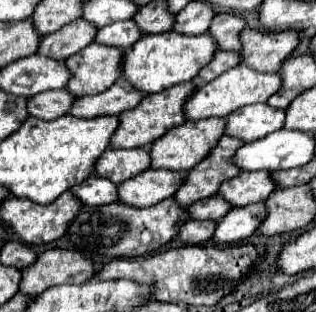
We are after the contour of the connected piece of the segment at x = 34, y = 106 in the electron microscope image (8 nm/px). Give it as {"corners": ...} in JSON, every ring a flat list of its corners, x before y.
{"corners":[[47,90,33,98,29,98,29,114,43,118,43,120,55,120,71,110,75,102,75,96,69,94,69,90]]}

